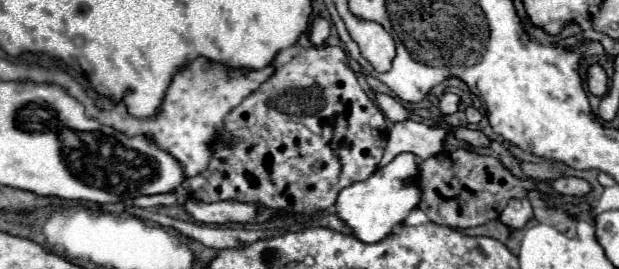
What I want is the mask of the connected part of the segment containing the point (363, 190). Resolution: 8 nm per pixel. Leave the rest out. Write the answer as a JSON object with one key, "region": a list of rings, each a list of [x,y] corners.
{"region":[[[412,153],[396,155],[384,169],[378,169],[368,179],[352,183],[350,187],[346,187],[338,193],[338,199],[334,203],[338,219],[352,229],[356,239],[360,239],[364,243],[382,241],[418,205],[420,189],[418,189],[418,185],[414,185],[416,177],[418,177],[416,157]]]}

